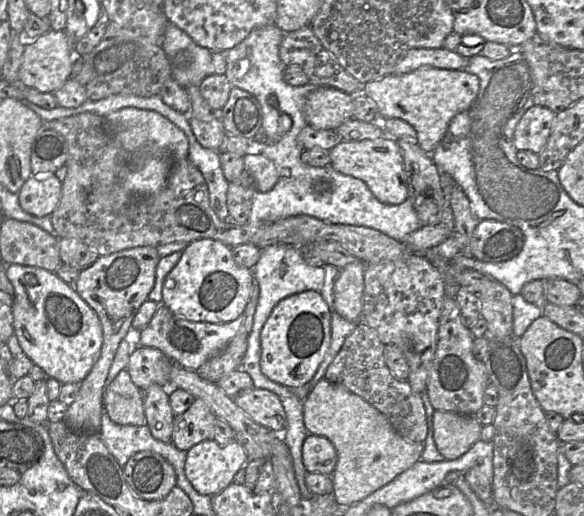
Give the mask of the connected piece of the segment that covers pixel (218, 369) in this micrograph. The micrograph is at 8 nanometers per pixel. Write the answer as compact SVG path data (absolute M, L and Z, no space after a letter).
M254 279L253 289L250 298L247 302L247 305L245 307L245 310L243 312L243 321L241 323L238 333L230 340L230 342L221 352L212 356L205 363L203 363L197 370L195 370L202 379L212 383L218 383L218 381L224 376L228 375L236 369L241 369L240 366L247 350L248 336L253 325L253 316L256 310L258 296L259 288L258 285L255 283Z

